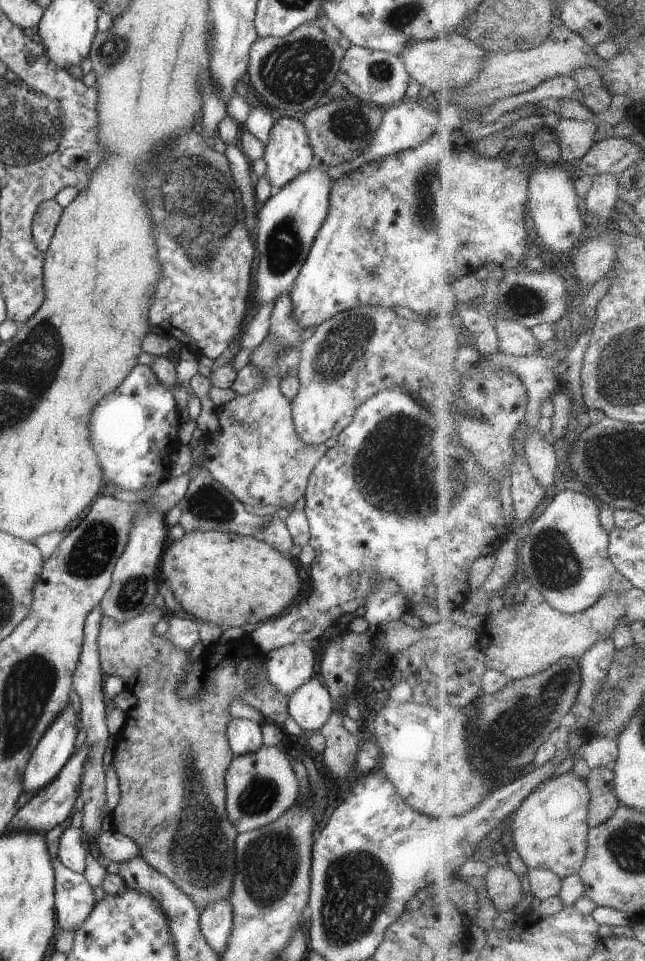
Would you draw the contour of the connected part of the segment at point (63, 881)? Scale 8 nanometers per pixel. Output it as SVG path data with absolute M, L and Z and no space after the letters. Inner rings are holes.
M66 824L56 825L44 835L53 870L53 898L57 928L79 928L93 909L94 896L85 877L70 872L57 858L58 837Z

